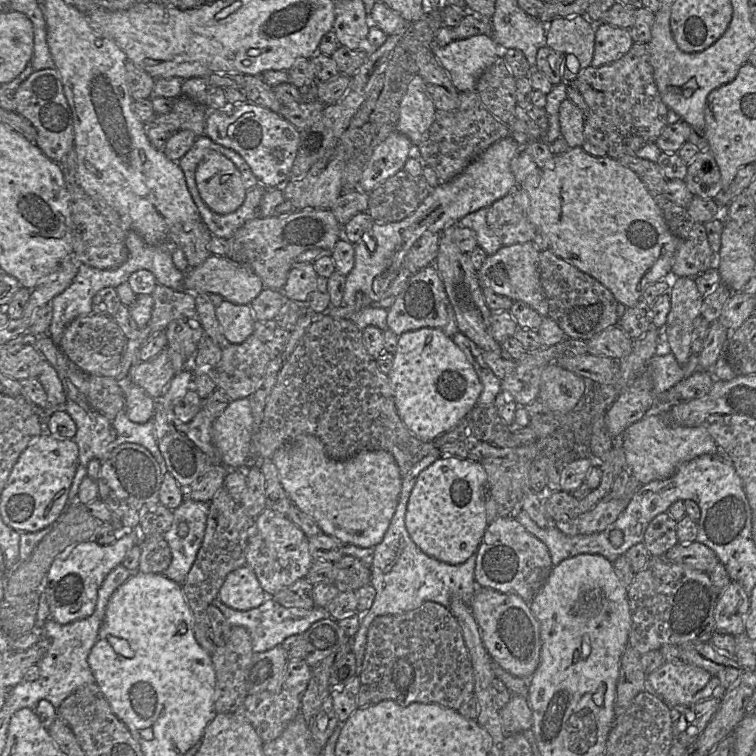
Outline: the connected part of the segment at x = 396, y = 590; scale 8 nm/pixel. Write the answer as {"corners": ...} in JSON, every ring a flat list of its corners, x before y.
{"corners":[[439,449,432,450,417,462,402,478,401,491,395,512,383,539,373,547,373,558,369,568,369,584,375,590,373,603,368,611,362,613,359,628,350,639,350,652,355,656,355,675,362,670,366,636,373,619,381,615,403,614,419,607,424,602,434,602,448,609,451,599,460,599,470,607,473,595,482,587,474,581,476,554,464,563,450,565,425,555,411,540,405,527,405,512,411,490,419,473,441,457]]}

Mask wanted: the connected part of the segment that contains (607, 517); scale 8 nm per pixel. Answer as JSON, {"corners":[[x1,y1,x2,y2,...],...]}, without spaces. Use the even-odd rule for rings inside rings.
{"corners":[[630,476,625,497,616,499,608,494,590,511,569,520,553,521,554,526,569,536,602,532,618,519,640,486,642,484]]}

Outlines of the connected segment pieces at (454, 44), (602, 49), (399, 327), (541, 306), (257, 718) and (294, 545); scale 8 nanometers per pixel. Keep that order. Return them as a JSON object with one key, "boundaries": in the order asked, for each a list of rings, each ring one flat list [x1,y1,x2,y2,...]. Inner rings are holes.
{"boundaries":[[[480,35,464,40,454,40,450,44,440,47,433,42,432,53,439,64,447,72,450,80,459,93,475,90,476,84,482,73,489,68,499,56,503,56,491,36]],[[596,23,591,66,599,67,618,60,628,53,633,44,629,29,608,23]],[[428,266,414,274,387,311,387,329,396,336,421,328,440,329,450,338,458,332,453,308,445,293,440,275,434,266]],[[533,242,502,246,494,255,486,258,477,272,480,287,488,288,512,301,523,302,542,317,547,317,548,302,541,286,539,254]],[[282,689,279,693,268,691,248,694,234,714,247,719,263,743,273,741,285,730,287,725,300,713,300,697]],[[265,508,254,519,254,523,249,529,245,565,249,566,254,571,261,587,268,595,275,595,298,579,305,578,312,561,313,558,309,551,307,536,287,516,275,510]]]}

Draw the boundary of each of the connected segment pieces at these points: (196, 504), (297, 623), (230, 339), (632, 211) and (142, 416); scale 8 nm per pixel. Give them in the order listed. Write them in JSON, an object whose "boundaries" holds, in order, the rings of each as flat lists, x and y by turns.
{"boundaries":[[[186,496,183,502,173,510,173,522,163,536,167,541,172,560,163,574,169,579,183,584,201,546,209,502,194,501]],[[268,596,259,607,246,611,229,608,217,598,212,605,216,606,223,613,231,626,242,626,248,631,252,639,252,650,254,653,264,652,281,645,287,637,303,634,313,623,330,617,325,608,316,606,311,609,284,607,272,600,271,596]],[[223,301,217,306,215,314,224,346,242,344,252,335,255,320,250,305,235,305]],[[582,147,571,148,566,153,553,157,550,167,540,172,538,186,531,191,527,191,527,194,529,198,529,219,536,227,537,232,548,240,549,250,557,257,598,280,612,292,619,303,626,305,628,308,633,307,642,299,643,293,649,285,673,276,673,259,681,239,670,231,661,206,638,175,623,166,617,159,589,155]],[[131,378,119,380,119,385,125,396,125,414,128,419,137,424,151,420,155,411,155,401,146,391,136,385]]]}

